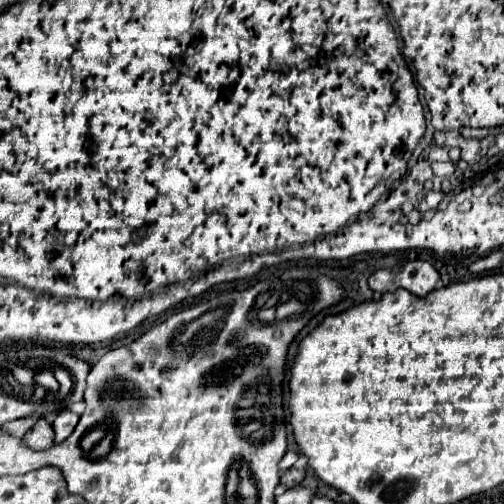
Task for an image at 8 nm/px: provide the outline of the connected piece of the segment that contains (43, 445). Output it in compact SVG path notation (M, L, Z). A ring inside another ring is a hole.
M38 419L38 423L24 435L24 441L32 449L48 449L54 443L52 439L54 439L54 431L44 419Z

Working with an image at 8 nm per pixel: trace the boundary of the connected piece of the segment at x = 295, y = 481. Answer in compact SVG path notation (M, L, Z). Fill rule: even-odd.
M292 467L292 469L284 471L284 473L282 473L282 479L280 479L280 485L284 485L286 489L300 485L300 483L302 483L302 479L304 479L306 471L306 468L300 470L296 469L296 467Z

